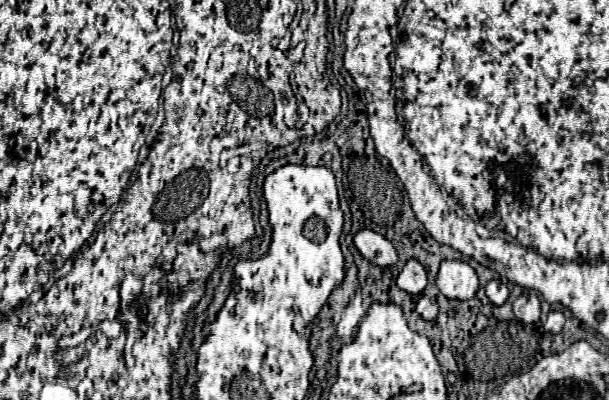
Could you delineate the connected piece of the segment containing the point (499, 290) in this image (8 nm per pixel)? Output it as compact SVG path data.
M491 280L491 282L487 282L485 292L487 292L487 298L489 298L495 306L501 306L501 304L507 300L507 296L509 296L509 290L507 290L507 286L505 286L501 280Z

